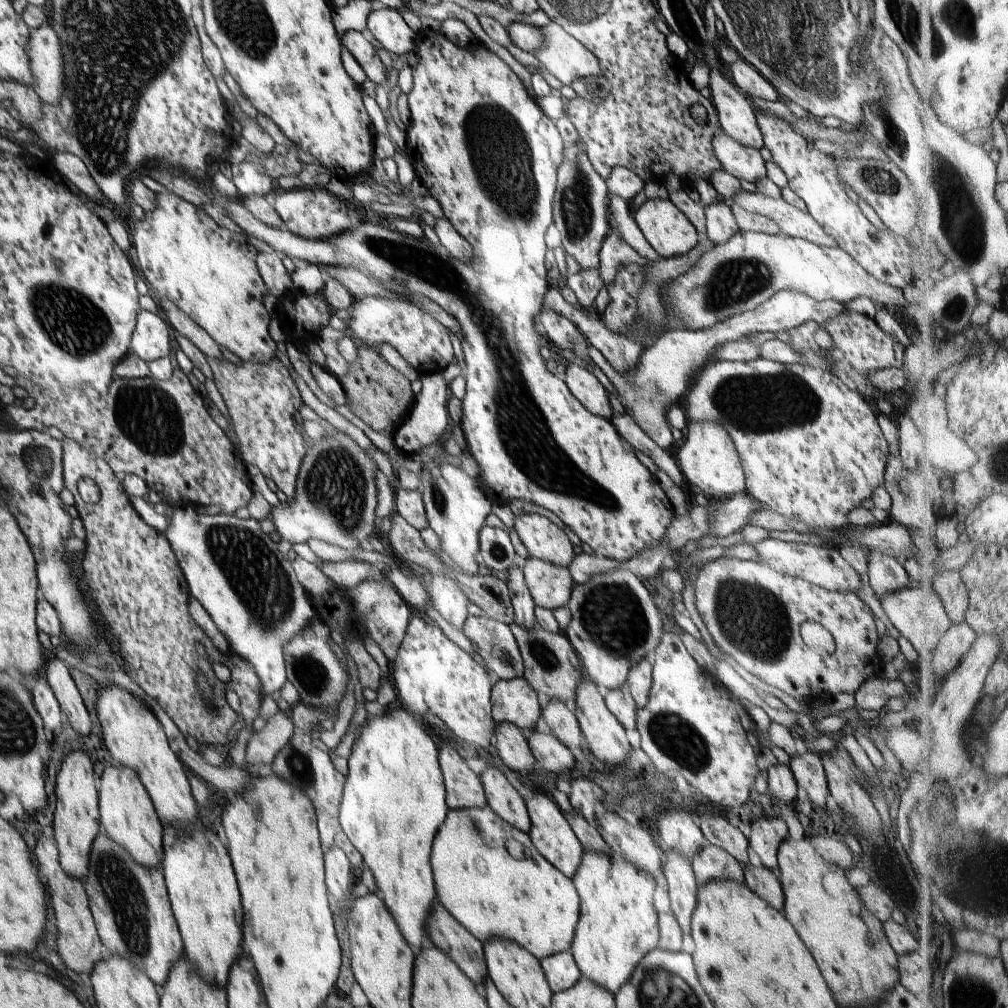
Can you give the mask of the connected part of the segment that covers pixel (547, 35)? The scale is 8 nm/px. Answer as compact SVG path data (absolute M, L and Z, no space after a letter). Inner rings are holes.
M550 22L547 26L539 28L543 34L543 45L532 53L537 60L546 67L564 85L570 85L574 78L586 78L586 76L600 76L603 74L596 55L588 50L577 38L569 35L561 26Z

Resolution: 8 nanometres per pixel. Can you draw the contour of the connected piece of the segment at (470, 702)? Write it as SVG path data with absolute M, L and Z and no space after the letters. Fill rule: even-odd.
M413 614L391 672L404 708L413 715L424 720L428 714L438 716L456 738L480 749L492 748L490 738L496 722L491 711L493 686L488 681L489 672L483 662L464 652L441 631L436 618Z

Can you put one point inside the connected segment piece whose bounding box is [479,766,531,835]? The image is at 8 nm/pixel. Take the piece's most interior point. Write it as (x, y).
(502, 798)

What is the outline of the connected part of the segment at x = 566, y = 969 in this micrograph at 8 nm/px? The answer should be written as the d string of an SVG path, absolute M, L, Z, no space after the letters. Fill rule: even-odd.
M571 951L554 953L539 961L553 993L566 990L581 980L581 972Z

